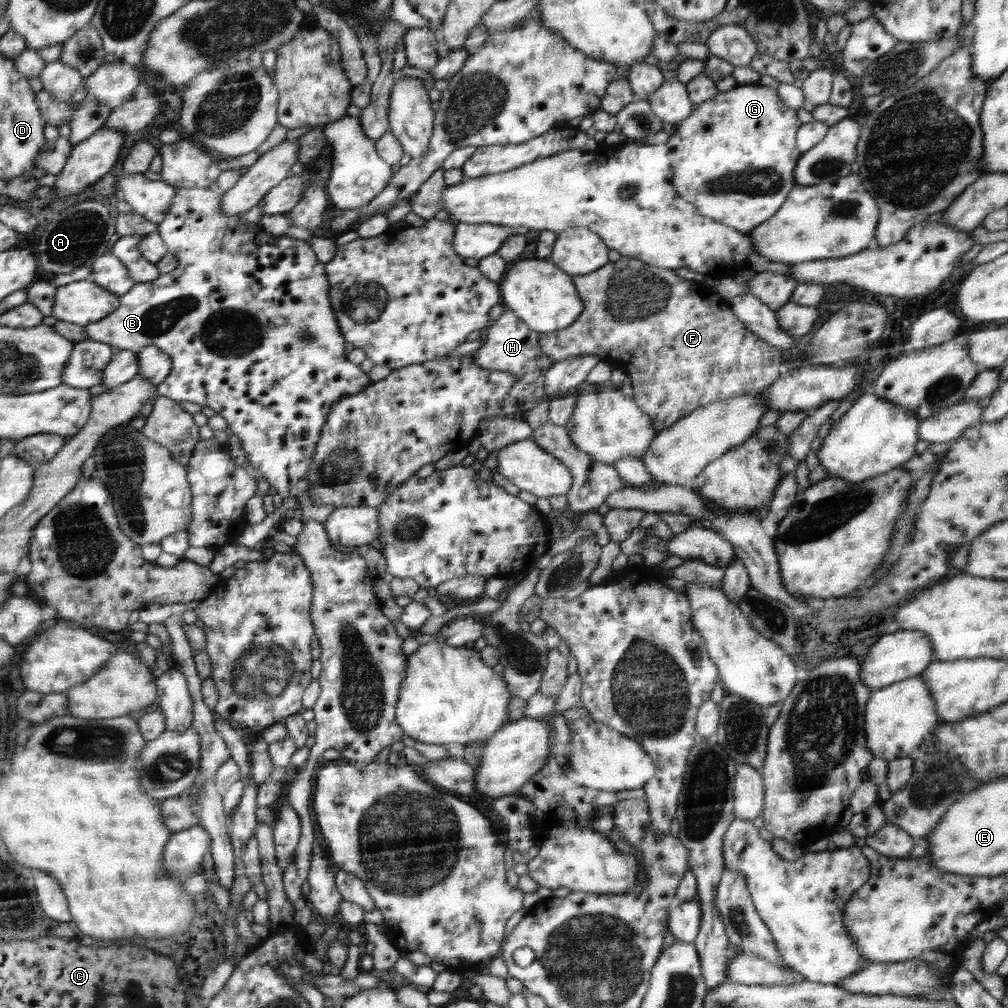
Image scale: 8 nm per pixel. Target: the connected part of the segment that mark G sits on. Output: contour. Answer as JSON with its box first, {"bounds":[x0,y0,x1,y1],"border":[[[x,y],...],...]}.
{"bounds":[666,84,802,234],"border":[[[761,84],[738,85],[728,91],[720,91],[706,102],[695,104],[688,118],[674,125],[674,132],[668,138],[668,142],[666,142],[666,147],[671,150],[671,169],[674,170],[674,185],[679,197],[686,202],[694,203],[698,207],[699,213],[703,216],[725,223],[729,227],[734,227],[736,230],[746,234],[749,234],[758,225],[764,224],[770,217],[774,217],[776,212],[782,208],[783,202],[787,200],[791,190],[795,188],[795,166],[799,157],[802,156],[799,148],[796,147],[796,138],[798,137],[800,125],[802,125],[796,116],[796,111],[780,98],[776,89]]]}

